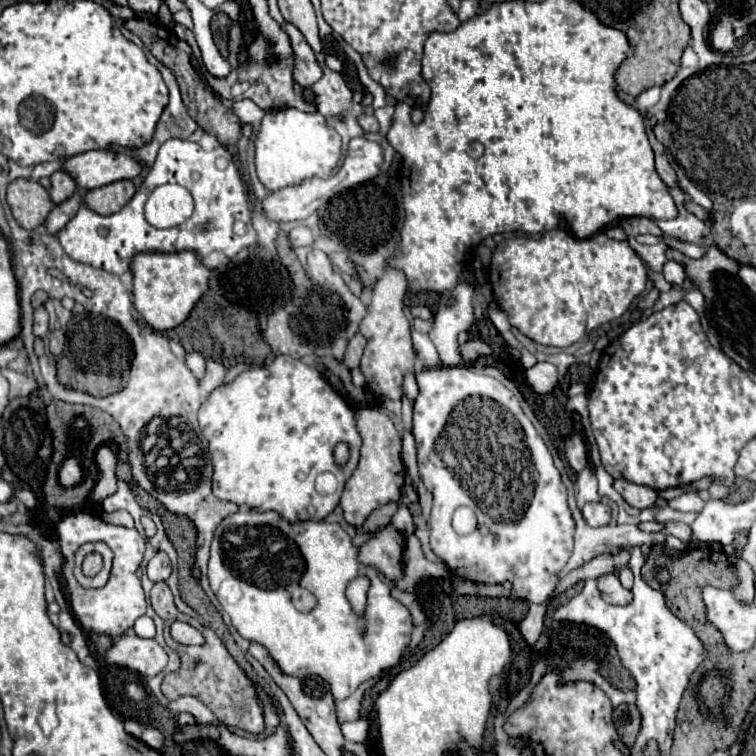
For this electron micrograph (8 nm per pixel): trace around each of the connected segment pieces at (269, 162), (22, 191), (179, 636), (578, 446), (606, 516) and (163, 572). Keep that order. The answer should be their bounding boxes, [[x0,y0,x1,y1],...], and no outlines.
[[254,108,340,191],[8,179,54,229],[172,621,204,645],[564,435,588,471],[582,501,612,527],[148,551,172,583]]

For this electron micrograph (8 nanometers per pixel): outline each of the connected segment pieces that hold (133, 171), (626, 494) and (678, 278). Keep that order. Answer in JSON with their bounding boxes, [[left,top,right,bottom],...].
[[64,149,142,191],[614,479,658,509],[662,261,686,285]]

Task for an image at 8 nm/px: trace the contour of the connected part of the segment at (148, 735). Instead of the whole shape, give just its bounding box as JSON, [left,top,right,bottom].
[142,727,164,751]

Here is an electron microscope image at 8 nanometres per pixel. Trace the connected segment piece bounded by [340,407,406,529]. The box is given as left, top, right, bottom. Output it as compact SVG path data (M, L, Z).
M362 407L356 411L356 423L362 435L362 457L356 471L350 475L350 479L344 485L340 507L342 507L346 523L360 529L366 517L374 509L378 509L384 503L400 499L400 489L404 485L406 469L400 457L400 451L402 451L400 435L386 413L382 413L378 407Z

